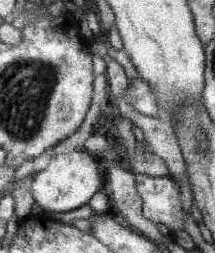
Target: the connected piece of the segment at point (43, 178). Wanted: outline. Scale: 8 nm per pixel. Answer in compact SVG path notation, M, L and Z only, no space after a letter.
M74 150L66 154L54 154L46 169L35 175L30 191L35 202L47 213L52 214L53 211L64 213L86 205L100 189L100 185L102 185L102 175L98 161L84 151Z

